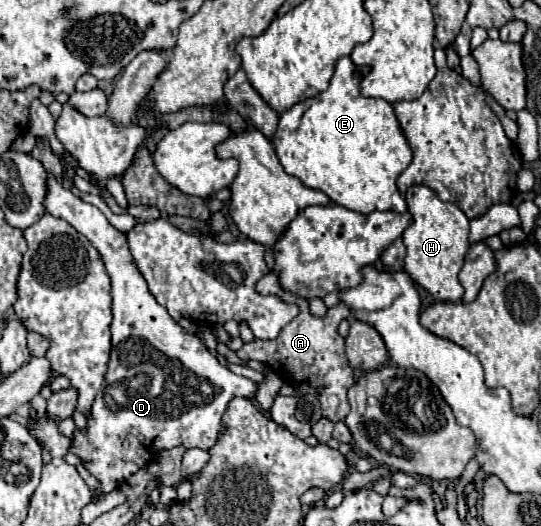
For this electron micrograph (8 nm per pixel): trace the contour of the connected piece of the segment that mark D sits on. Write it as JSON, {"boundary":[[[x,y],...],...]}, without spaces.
{"boundary":[[[52,175],[48,177],[46,211],[54,217],[68,221],[78,233],[88,237],[88,241],[102,255],[106,271],[112,279],[112,353],[104,377],[104,387],[100,387],[94,397],[86,427],[74,429],[74,435],[70,437],[70,453],[78,455],[86,471],[100,483],[100,495],[92,495],[92,503],[100,503],[130,475],[154,463],[154,457],[166,449],[184,445],[186,449],[198,447],[202,451],[210,451],[216,445],[220,431],[224,429],[222,415],[226,413],[228,403],[236,397],[254,399],[258,393],[258,383],[248,377],[234,375],[232,371],[222,367],[196,335],[186,333],[174,319],[170,319],[168,311],[156,303],[146,287],[146,281],[134,267],[122,231],[114,229],[98,207],[82,201],[72,191],[64,189]]]}

